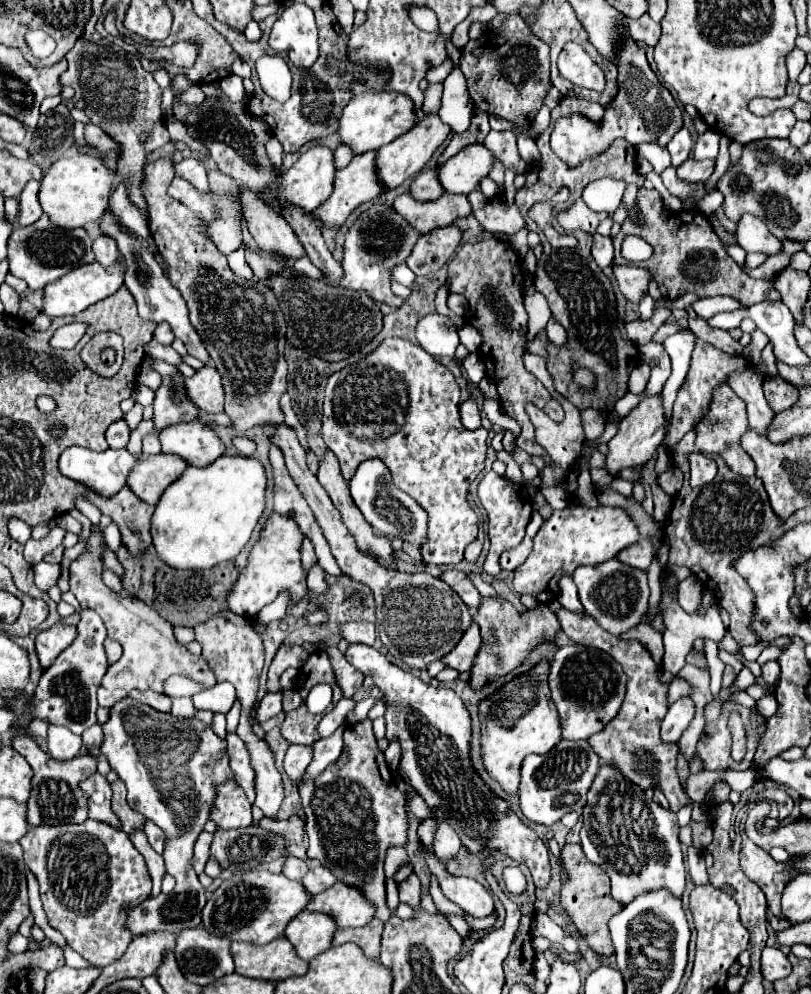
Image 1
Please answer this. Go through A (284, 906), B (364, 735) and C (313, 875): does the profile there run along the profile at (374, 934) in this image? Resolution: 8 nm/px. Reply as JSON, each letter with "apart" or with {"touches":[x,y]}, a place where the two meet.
{"A":"apart","B":{"touches":[379,920]},"C":"apart"}

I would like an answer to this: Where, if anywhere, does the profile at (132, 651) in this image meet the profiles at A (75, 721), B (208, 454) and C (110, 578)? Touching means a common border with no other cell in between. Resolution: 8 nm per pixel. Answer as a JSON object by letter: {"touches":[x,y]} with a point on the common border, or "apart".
{"A":{"touches":[100,618]},"B":"apart","C":{"touches":[107,585]}}

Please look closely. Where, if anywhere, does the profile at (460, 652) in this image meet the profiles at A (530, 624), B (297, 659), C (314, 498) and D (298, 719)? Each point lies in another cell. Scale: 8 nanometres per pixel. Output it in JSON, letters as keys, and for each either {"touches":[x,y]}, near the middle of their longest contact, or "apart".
{"A":{"touches":[481,643]},"B":"apart","C":{"touches":[456,642]},"D":"apart"}

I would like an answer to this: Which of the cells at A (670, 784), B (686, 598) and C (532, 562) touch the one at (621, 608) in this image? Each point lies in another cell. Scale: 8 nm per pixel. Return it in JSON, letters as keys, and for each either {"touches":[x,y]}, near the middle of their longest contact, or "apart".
{"A":{"touches":[600,626]},"B":"apart","C":{"touches":[592,565]}}

